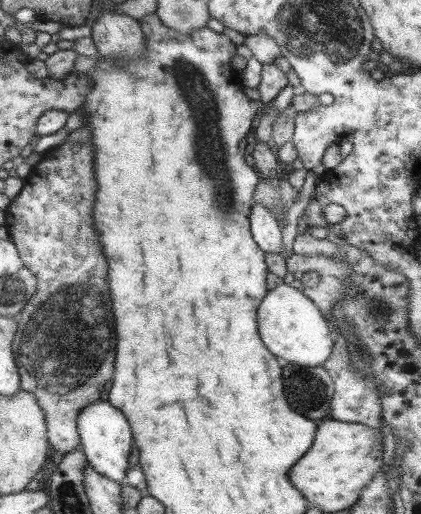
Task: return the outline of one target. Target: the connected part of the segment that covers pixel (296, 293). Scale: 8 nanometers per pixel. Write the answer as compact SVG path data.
M280 281L261 301L256 317L260 340L264 342L265 349L275 355L281 363L318 367L332 356L335 336L320 309L317 309L311 299L301 294L301 290L284 285L283 281Z

